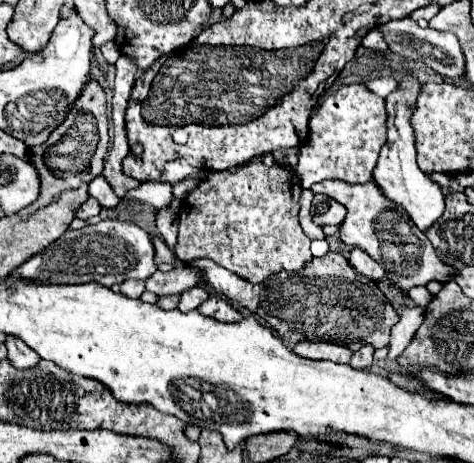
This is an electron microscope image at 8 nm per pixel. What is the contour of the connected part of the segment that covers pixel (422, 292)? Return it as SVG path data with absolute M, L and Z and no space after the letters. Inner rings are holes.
M416 286L409 291L409 297L418 305L426 308L432 300L432 295L425 286Z

